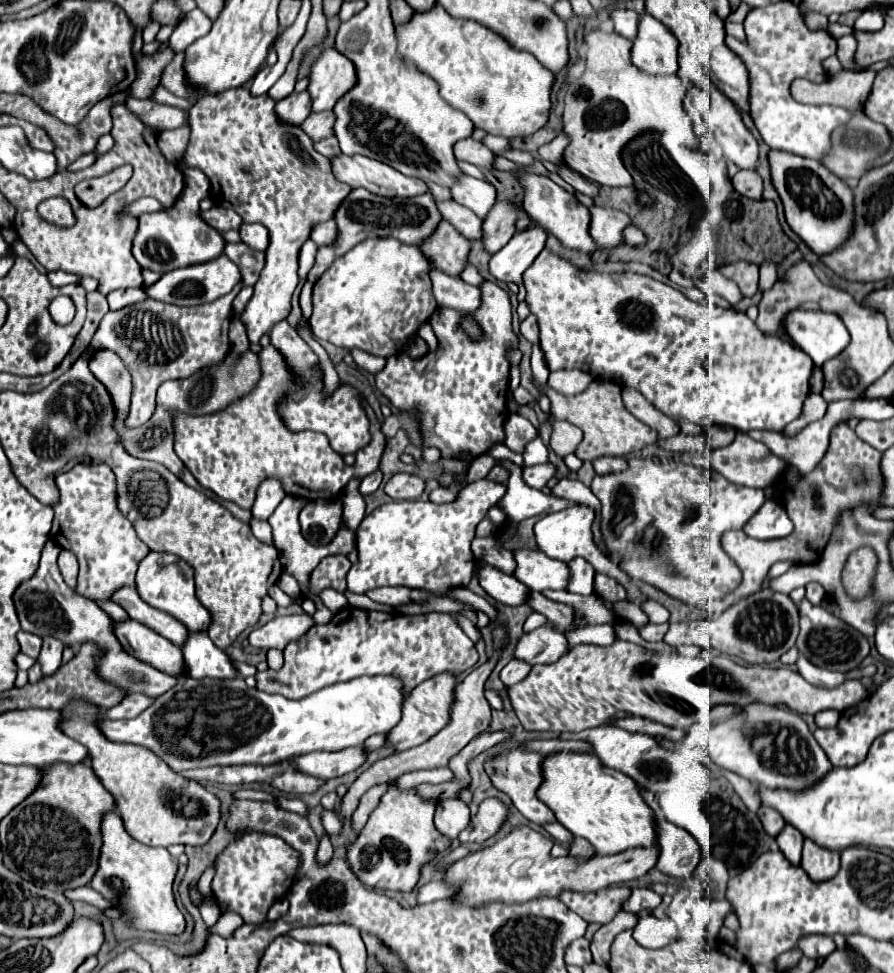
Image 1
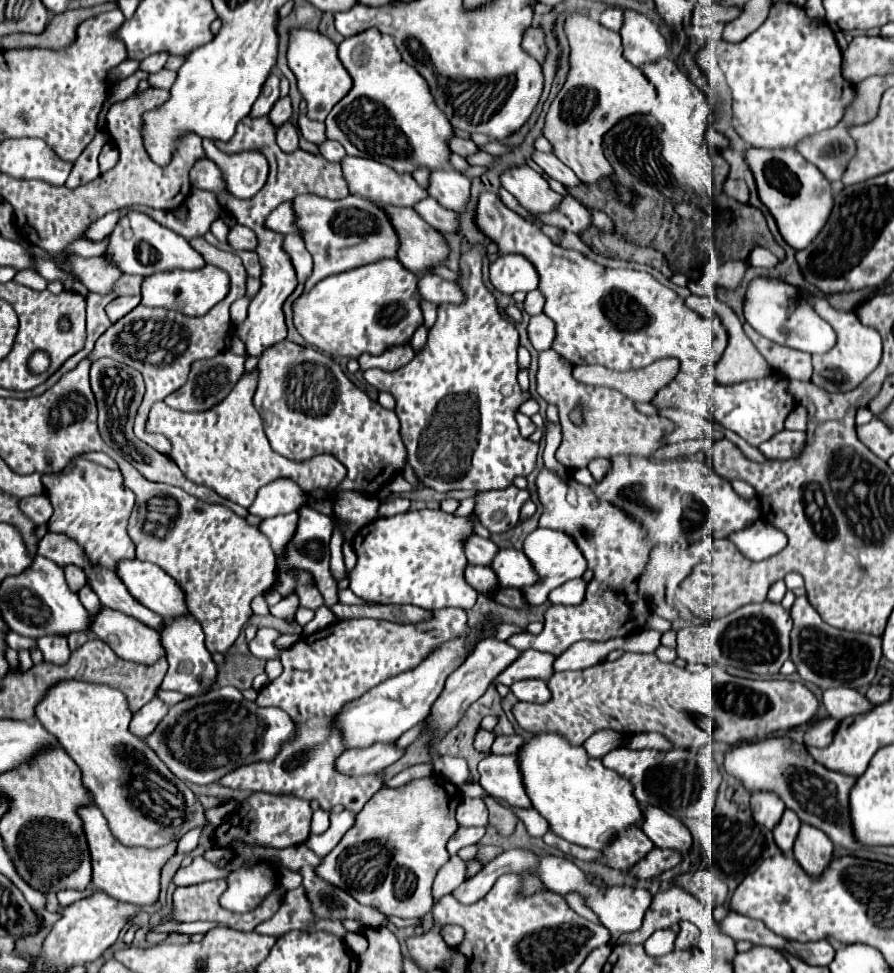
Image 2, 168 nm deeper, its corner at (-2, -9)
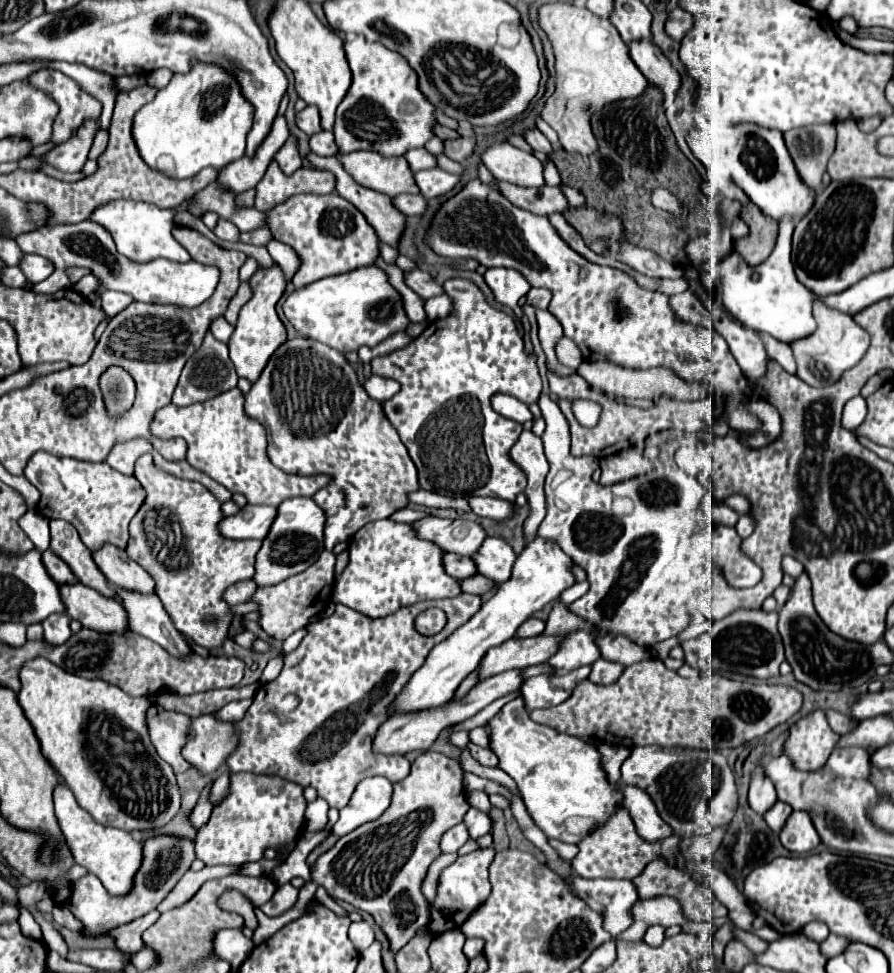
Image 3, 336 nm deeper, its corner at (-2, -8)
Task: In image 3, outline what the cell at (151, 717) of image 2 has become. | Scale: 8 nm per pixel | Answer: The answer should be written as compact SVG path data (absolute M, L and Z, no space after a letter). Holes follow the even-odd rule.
M158 704L146 710L146 726L150 740L162 760L166 760L174 772L184 772L190 766L184 762L180 750L186 744L186 726L190 718L180 712L168 712Z

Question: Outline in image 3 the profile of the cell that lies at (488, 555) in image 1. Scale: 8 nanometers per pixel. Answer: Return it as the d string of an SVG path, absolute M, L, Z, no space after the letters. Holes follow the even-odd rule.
M428 516L424 520L414 522L414 526L418 528L420 538L426 538L442 546L446 552L454 552L468 558L472 558L480 550L482 542L486 540L484 528L464 518L448 520L448 518Z

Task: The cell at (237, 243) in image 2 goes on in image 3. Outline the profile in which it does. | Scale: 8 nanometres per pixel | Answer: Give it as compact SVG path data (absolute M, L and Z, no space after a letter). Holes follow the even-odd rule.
M224 218L218 220L218 224L216 224L216 228L214 228L214 234L216 234L218 238L222 238L222 240L228 240L228 242L238 242L238 240L240 240L240 230L238 230L238 226L234 226L230 220L224 220Z

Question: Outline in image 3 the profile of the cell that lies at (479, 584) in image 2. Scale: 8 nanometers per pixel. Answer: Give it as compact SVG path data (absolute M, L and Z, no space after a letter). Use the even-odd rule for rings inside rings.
M446 554L446 572L458 580L462 578L472 578L478 574L478 568L470 558L462 558L458 554Z

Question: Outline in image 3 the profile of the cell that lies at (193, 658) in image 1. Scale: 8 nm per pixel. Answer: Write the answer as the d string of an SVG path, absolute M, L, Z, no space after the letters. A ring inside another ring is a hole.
M116 590L116 596L122 600L122 606L128 612L132 632L158 642L174 658L182 658L192 652L186 636L174 626L170 614L156 594Z

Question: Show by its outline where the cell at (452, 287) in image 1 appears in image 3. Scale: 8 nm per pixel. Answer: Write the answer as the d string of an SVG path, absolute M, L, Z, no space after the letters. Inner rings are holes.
M412 270L412 272L408 272L408 274L406 274L406 284L408 284L422 300L428 300L428 298L434 298L434 296L444 294L442 284L438 284L428 272L422 272L422 270Z

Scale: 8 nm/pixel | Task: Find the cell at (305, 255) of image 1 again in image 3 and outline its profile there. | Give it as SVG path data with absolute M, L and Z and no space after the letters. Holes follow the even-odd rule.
M270 240L266 248L268 248L270 256L274 258L274 262L282 268L286 280L292 282L292 276L294 276L294 274L298 272L298 268L300 268L300 262L298 262L300 258L298 258L298 254L296 254L288 244L282 244L282 242L278 242L278 240Z

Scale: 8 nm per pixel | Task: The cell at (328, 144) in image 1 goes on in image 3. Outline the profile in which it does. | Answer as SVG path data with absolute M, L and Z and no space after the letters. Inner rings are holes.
M322 130L310 138L310 148L318 156L340 156L340 150L334 142L332 132L326 132L326 130Z

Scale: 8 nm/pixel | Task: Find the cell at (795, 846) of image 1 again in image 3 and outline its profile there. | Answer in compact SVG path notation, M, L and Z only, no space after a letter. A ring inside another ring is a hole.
M776 802L776 804L770 808L770 812L766 812L764 820L766 820L766 824L768 824L774 832L780 832L780 830L784 828L784 824L786 824L786 820L788 820L790 814L792 814L792 808L790 808L788 804Z

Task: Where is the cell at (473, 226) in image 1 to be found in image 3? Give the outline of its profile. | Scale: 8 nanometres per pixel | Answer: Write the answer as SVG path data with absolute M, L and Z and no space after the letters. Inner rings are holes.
M400 194L398 198L392 198L392 202L398 206L398 210L402 210L406 216L422 216L428 208L428 202L418 194Z

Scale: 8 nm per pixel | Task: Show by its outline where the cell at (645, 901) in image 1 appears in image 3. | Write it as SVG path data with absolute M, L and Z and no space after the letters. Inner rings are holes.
M572 874L570 878L564 878L564 884L572 894L582 898L588 908L604 918L604 930L612 936L618 936L634 924L630 910L638 902L638 892L630 880L590 880Z

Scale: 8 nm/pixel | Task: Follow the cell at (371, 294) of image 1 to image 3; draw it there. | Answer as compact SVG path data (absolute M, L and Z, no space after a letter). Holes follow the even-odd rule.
M376 264L340 276L328 276L294 290L284 302L284 314L302 336L318 340L340 354L356 352L360 346L376 346L410 324L400 292Z

